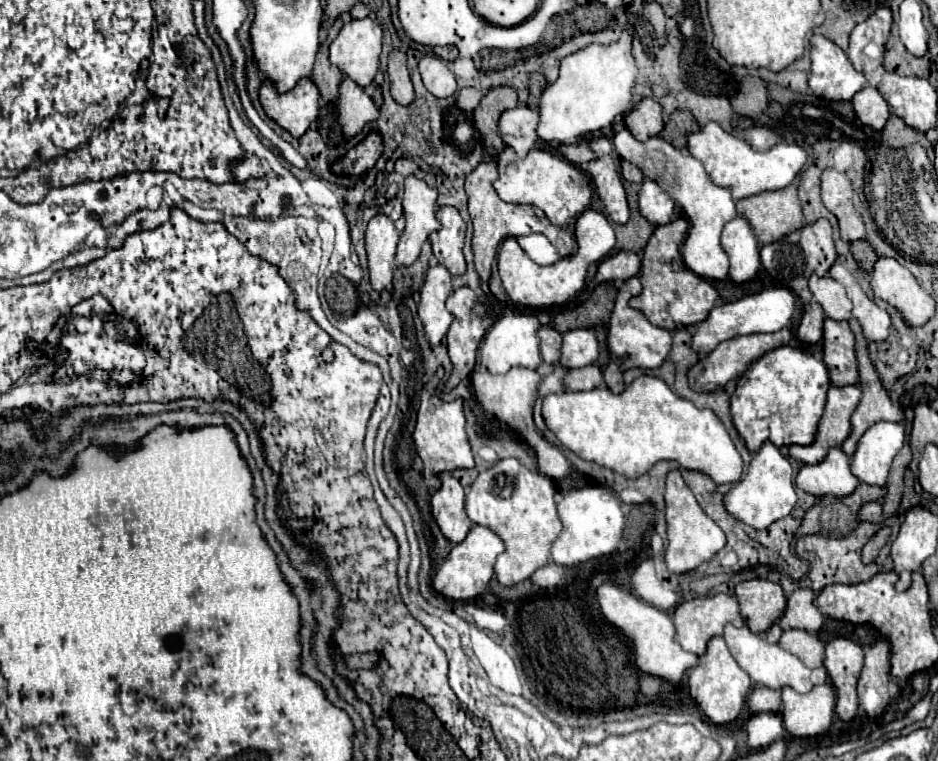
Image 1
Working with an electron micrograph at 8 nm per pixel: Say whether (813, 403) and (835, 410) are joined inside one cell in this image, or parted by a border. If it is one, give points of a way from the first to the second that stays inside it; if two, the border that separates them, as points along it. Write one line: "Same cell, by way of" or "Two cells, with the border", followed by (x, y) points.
Two cells, with the border (789, 446), (806, 446), (811, 445), (815, 441), (818, 425), (821, 421), (826, 406), (827, 394), (831, 386)

